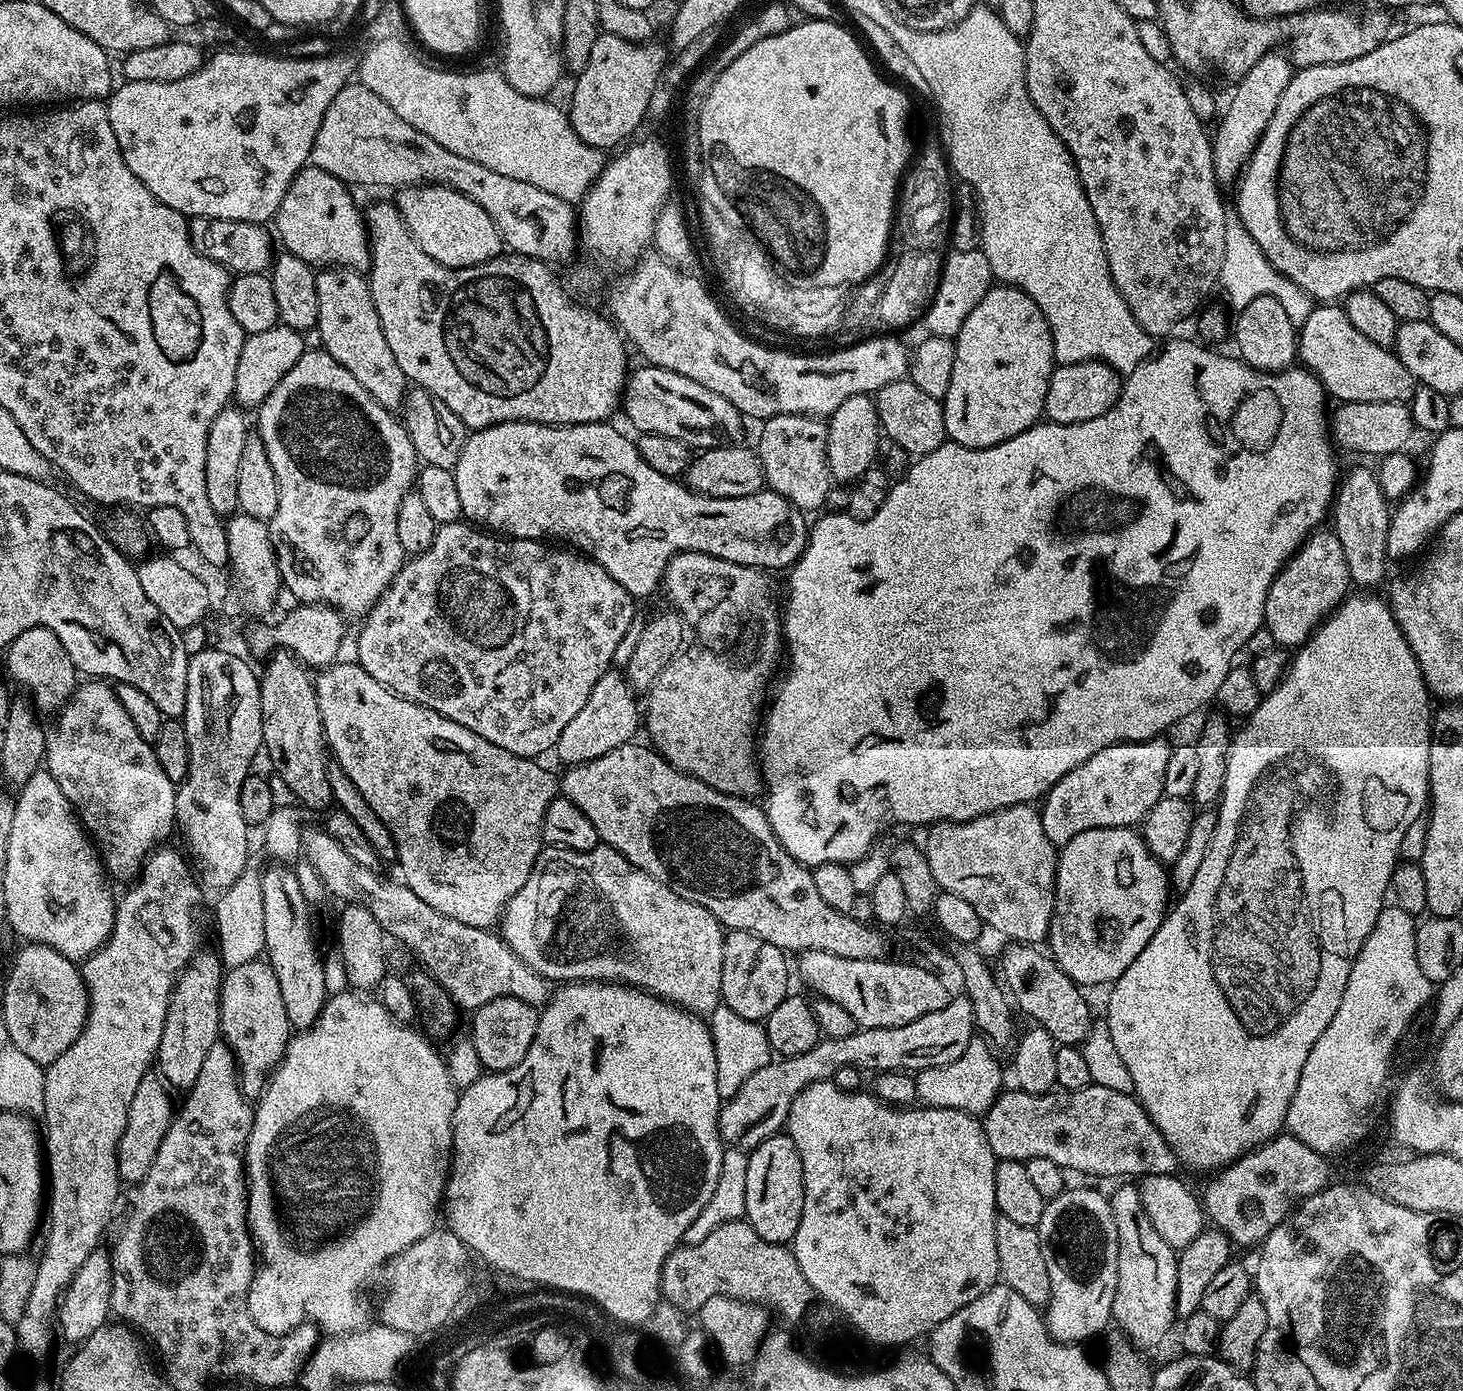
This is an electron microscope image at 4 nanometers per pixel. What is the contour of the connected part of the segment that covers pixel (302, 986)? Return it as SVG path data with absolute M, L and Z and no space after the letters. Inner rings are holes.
M272 862L269 863L269 868L263 869L261 875L261 888L262 888L262 907L263 907L263 921L265 923L265 946L264 952L266 953L266 959L268 965L274 970L274 978L278 978L278 986L282 990L282 1002L286 1006L286 1018L290 1018L293 1029L303 1030L309 1028L313 1022L318 1018L318 1014L322 1014L324 1004L329 998L329 994L326 990L326 983L324 979L324 960L322 954L316 950L316 938L312 934L312 912L313 909L308 904L306 898L302 896L302 889L298 886L298 878L295 871L287 863Z

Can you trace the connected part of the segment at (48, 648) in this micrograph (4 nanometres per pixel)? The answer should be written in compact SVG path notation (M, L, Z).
M49 628L22 630L22 634L18 634L18 638L14 638L8 645L6 655L9 672L7 675L13 681L16 679L25 688L21 689L27 693L41 713L59 713L78 687L78 673L74 662L70 662L70 654L66 654L66 646L58 642L58 634L54 634L54 630Z

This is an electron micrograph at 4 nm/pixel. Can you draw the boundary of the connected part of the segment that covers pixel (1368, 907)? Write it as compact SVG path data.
M1352 594L1341 601L1336 609L1325 616L1324 623L1313 631L1305 644L1301 644L1295 649L1288 665L1288 670L1281 678L1278 687L1261 699L1259 706L1247 716L1245 724L1248 725L1241 732L1239 729L1233 735L1232 745L1228 751L1228 761L1226 762L1224 793L1221 794L1218 807L1215 809L1216 825L1214 826L1214 838L1210 841L1210 850L1206 850L1206 858L1202 858L1202 866L1198 866L1198 874L1194 874L1194 882L1190 882L1190 890L1186 890L1177 899L1180 900L1177 904L1175 901L1171 905L1170 911L1158 926L1154 938L1150 938L1146 950L1142 950L1142 954L1138 954L1138 958L1134 958L1134 962L1130 962L1130 966L1115 980L1110 988L1112 993L1108 996L1106 1023L1110 1030L1110 1038L1114 1038L1114 1050L1118 1050L1118 1054L1122 1054L1122 1062L1126 1062L1126 1070L1130 1070L1134 1095L1146 1110L1146 1114L1154 1122L1154 1126L1158 1126L1158 1130L1164 1135L1168 1145L1175 1150L1177 1161L1181 1165L1189 1164L1196 1172L1215 1173L1217 1170L1235 1162L1245 1152L1251 1152L1252 1149L1260 1147L1261 1144L1271 1140L1272 1137L1281 1135L1288 1119L1290 1102L1294 1098L1294 1090L1298 1090L1298 1078L1302 1078L1302 1066L1306 1066L1306 1058L1310 1058L1310 1050L1314 1050L1314 1042L1318 1042L1322 1030L1326 1030L1326 1026L1330 1026L1330 1018L1334 1018L1334 1014L1338 1014L1338 1002L1342 1002L1342 994L1346 990L1346 978L1350 978L1352 962L1362 950L1364 940L1370 934L1370 930L1374 930L1374 922L1378 922L1378 914L1386 907L1386 897L1390 892L1392 874L1401 859L1400 843L1402 838L1406 838L1406 830L1410 826L1414 826L1414 822L1425 815L1430 804L1428 779L1430 778L1430 746L1432 745L1434 708L1433 705L1428 705L1430 693L1424 681L1424 675L1414 658L1414 650L1410 650L1410 646L1394 618L1387 599L1380 597L1379 600L1376 594L1356 595L1360 596Z

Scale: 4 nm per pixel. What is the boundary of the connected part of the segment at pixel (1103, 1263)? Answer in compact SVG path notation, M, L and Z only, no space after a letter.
M1069 1187L1060 1196L1055 1196L1053 1200L1045 1203L1044 1213L1038 1225L1038 1231L1040 1241L1042 1242L1042 1258L1046 1258L1046 1270L1050 1270L1050 1292L1052 1297L1048 1299L1046 1305L1046 1323L1052 1339L1058 1340L1062 1344L1080 1344L1081 1342L1085 1342L1084 1340L1090 1339L1091 1336L1098 1335L1100 1331L1103 1333L1109 1327L1107 1324L1110 1324L1112 1320L1114 1294L1118 1286L1118 1226L1114 1222L1111 1199L1107 1195L1103 1196L1096 1188Z

